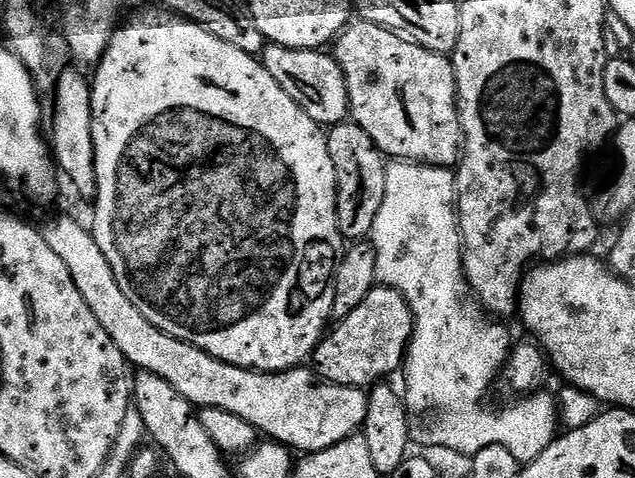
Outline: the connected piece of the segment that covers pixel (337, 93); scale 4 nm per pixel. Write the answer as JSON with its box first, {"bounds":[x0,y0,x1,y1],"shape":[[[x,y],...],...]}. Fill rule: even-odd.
{"bounds":[261,45,350,125],"shape":[[[276,45],[266,46],[261,52],[261,63],[279,81],[279,89],[295,101],[311,117],[311,121],[322,125],[343,123],[350,118],[349,94],[347,93],[347,81],[343,77],[341,67],[332,54],[320,51],[300,51],[299,49],[287,49]]]}

